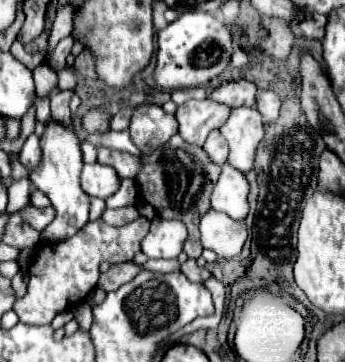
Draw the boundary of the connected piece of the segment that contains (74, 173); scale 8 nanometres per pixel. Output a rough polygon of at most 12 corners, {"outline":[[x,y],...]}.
{"outline":[[58,122],[40,138],[42,162],[30,174],[56,218],[46,242],[72,238],[88,218],[76,134]]}

